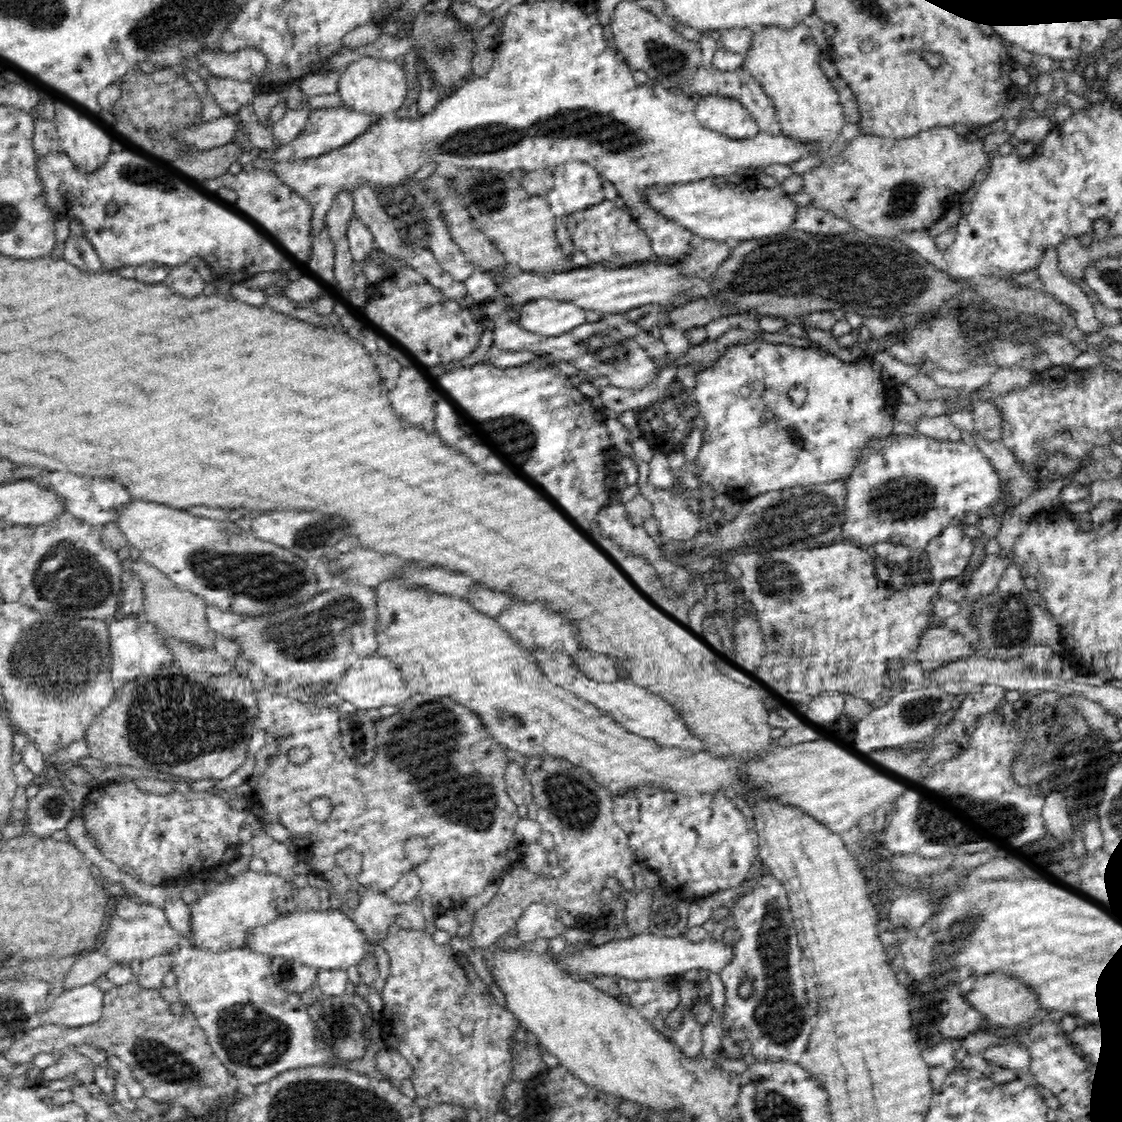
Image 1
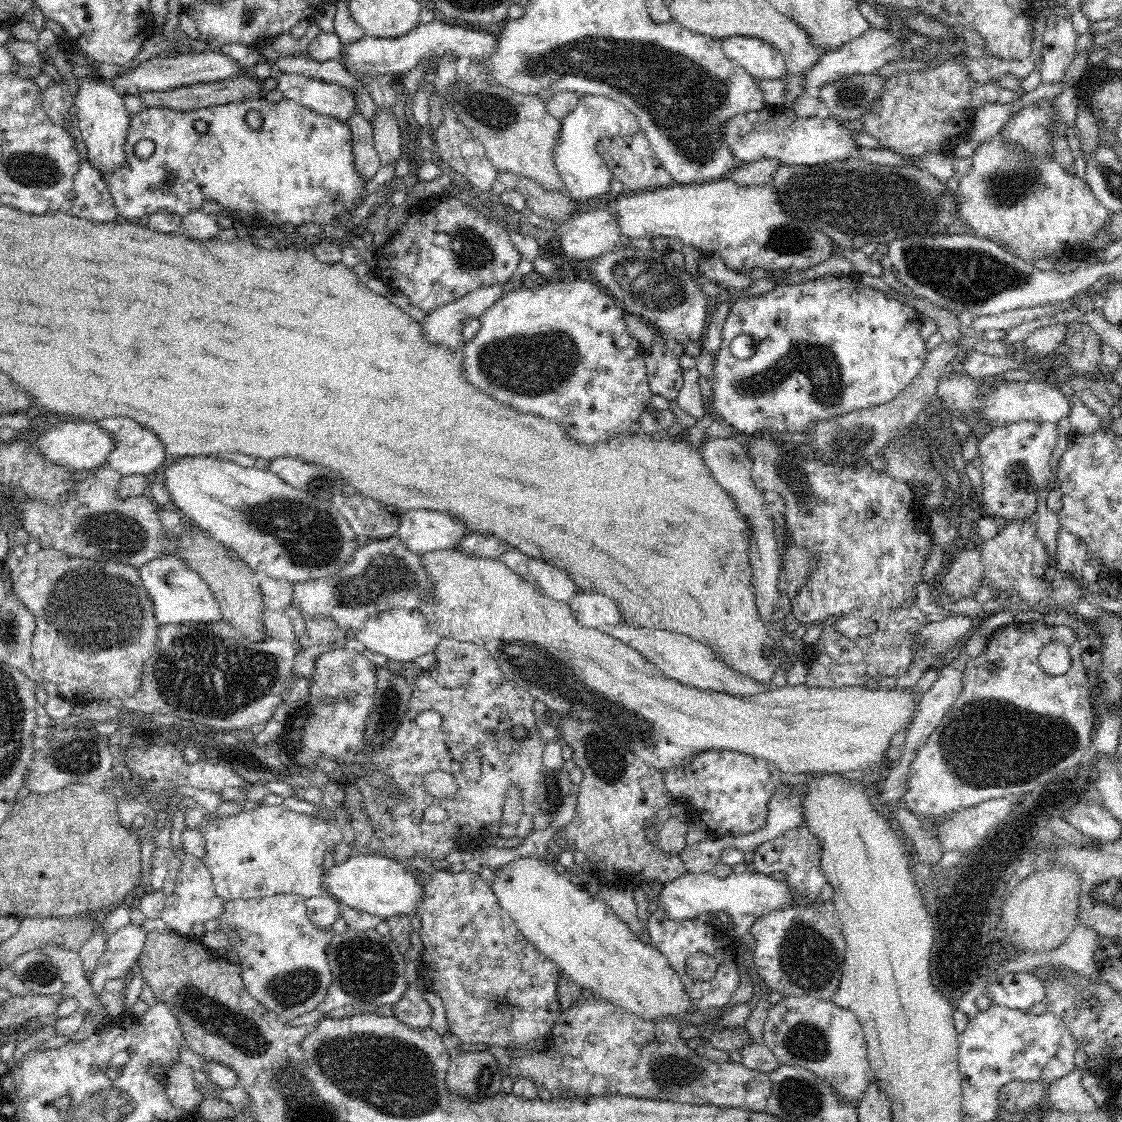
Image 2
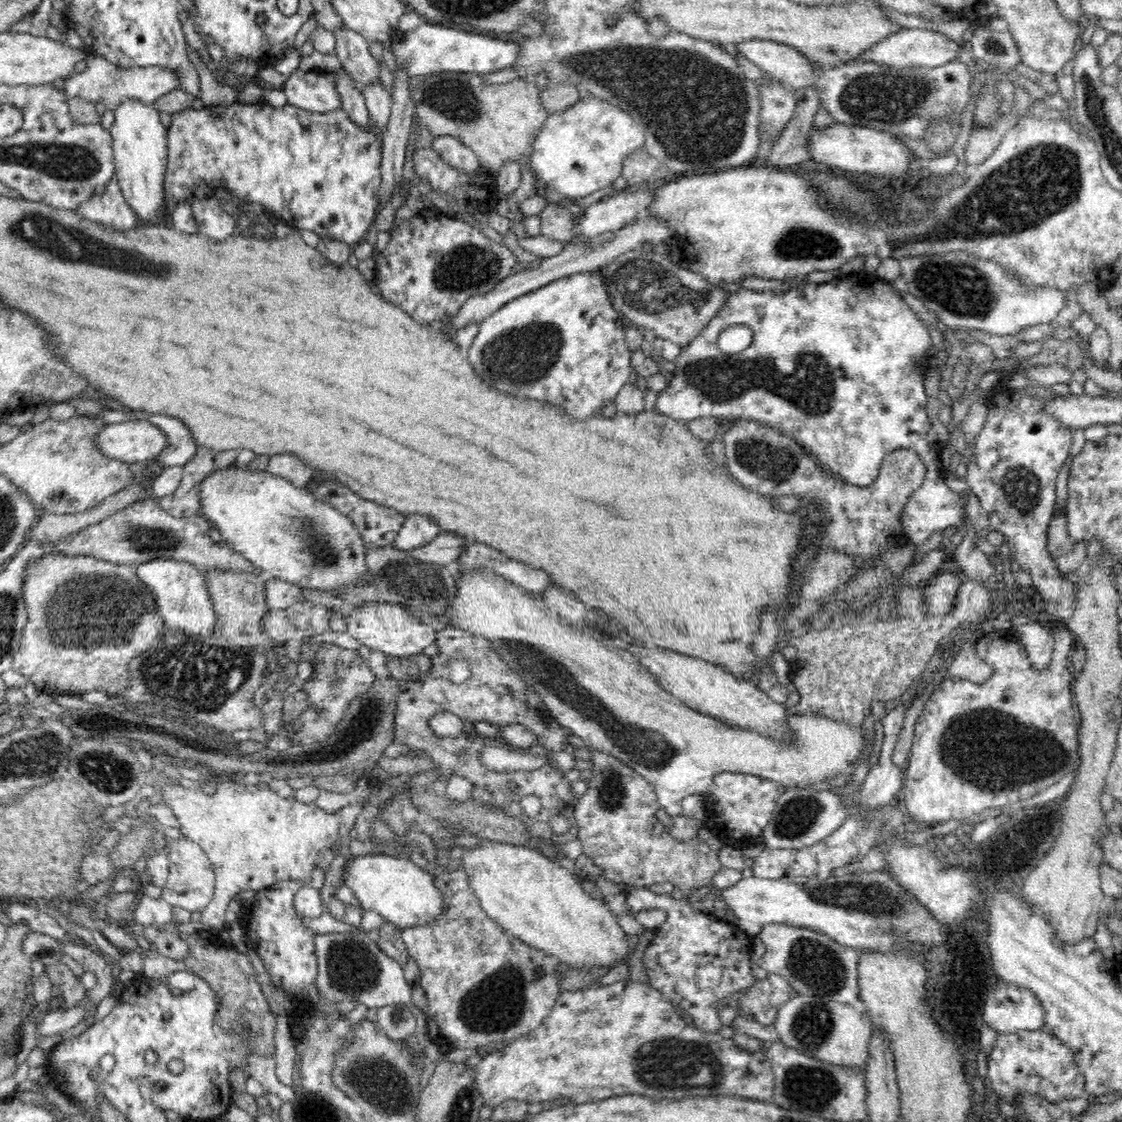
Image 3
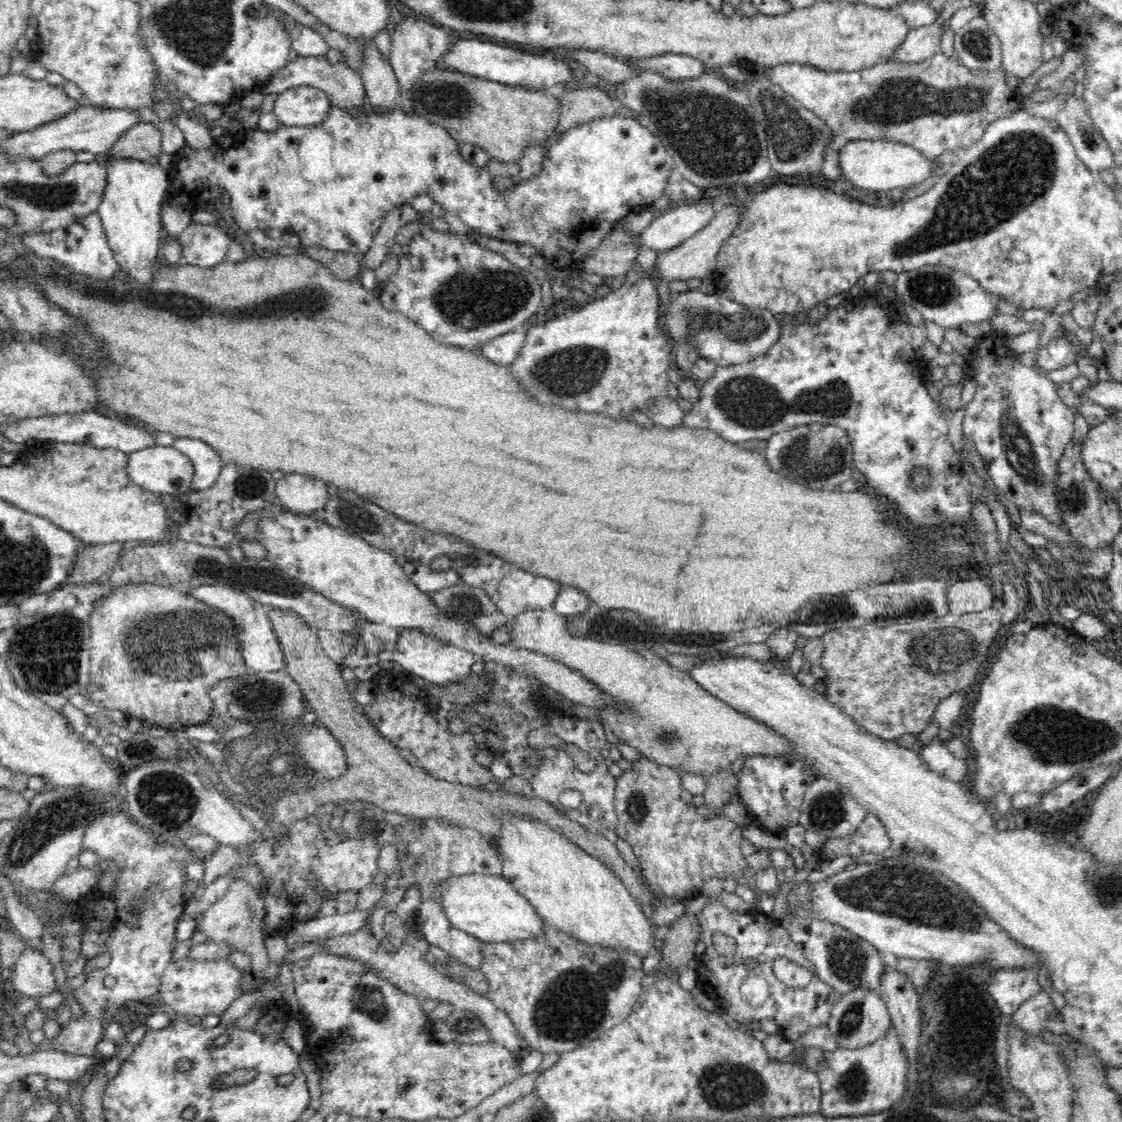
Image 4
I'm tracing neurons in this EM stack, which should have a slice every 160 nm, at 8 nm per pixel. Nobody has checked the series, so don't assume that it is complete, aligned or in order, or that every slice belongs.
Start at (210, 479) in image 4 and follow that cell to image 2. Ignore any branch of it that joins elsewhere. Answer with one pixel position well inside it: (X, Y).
(140, 451)

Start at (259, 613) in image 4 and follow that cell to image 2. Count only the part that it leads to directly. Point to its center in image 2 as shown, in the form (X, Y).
(181, 596)

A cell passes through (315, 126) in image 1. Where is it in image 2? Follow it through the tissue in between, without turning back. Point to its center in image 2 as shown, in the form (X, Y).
(397, 56)

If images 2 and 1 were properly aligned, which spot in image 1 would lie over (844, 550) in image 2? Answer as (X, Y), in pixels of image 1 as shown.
(809, 626)

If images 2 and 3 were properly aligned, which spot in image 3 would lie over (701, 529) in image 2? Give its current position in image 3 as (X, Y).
(685, 535)

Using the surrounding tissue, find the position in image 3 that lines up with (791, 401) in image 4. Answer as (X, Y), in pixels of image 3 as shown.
(754, 380)

